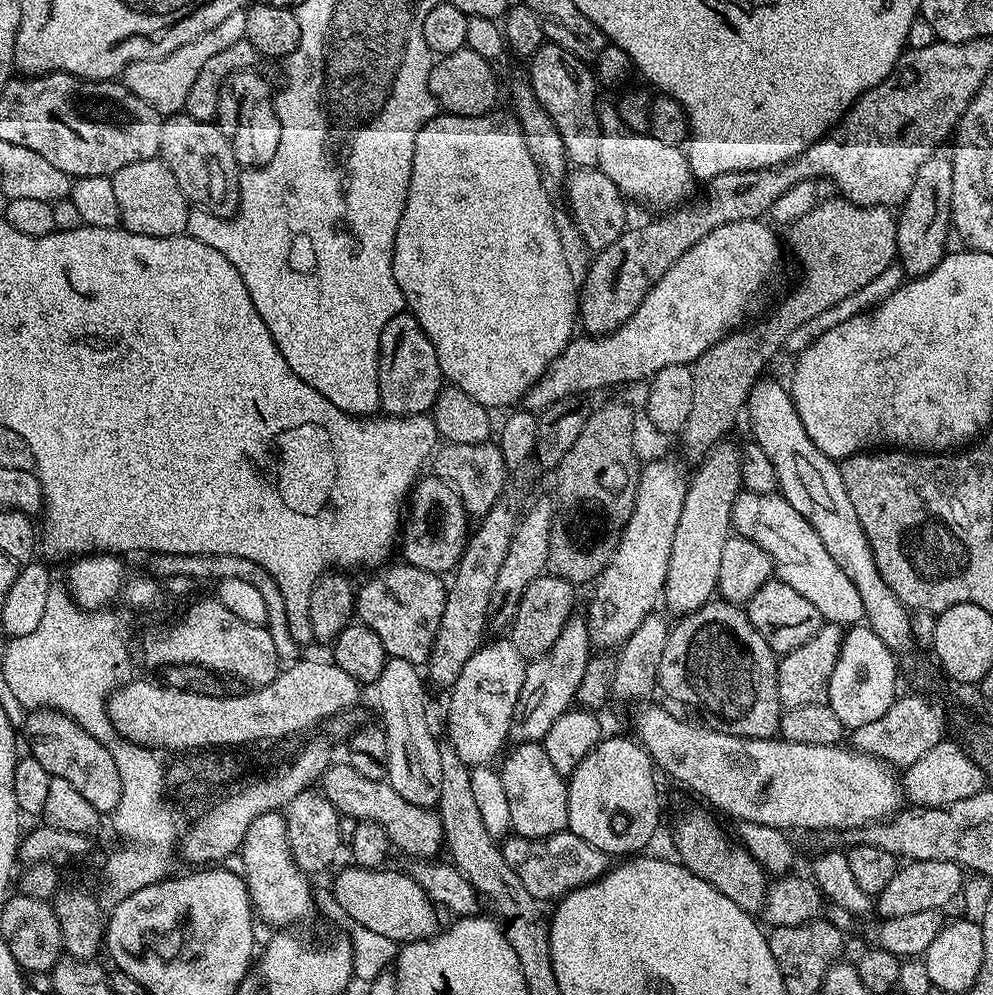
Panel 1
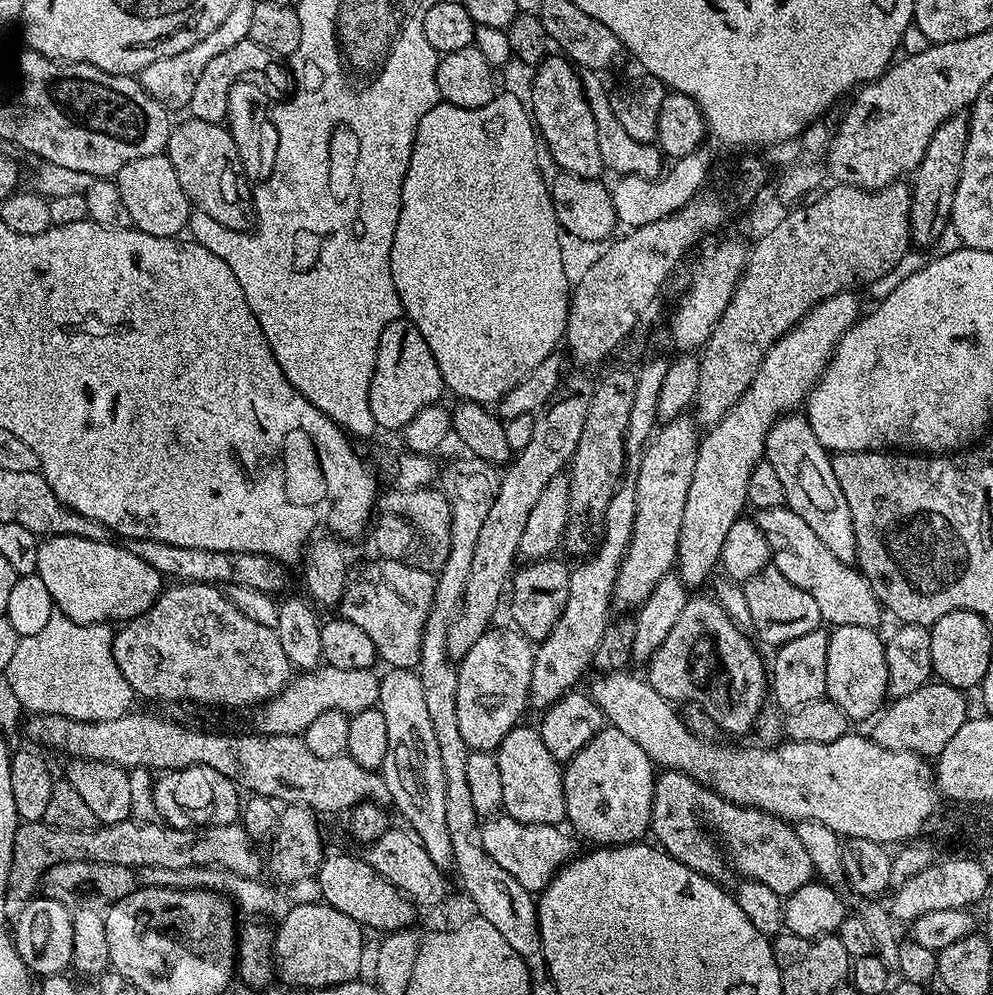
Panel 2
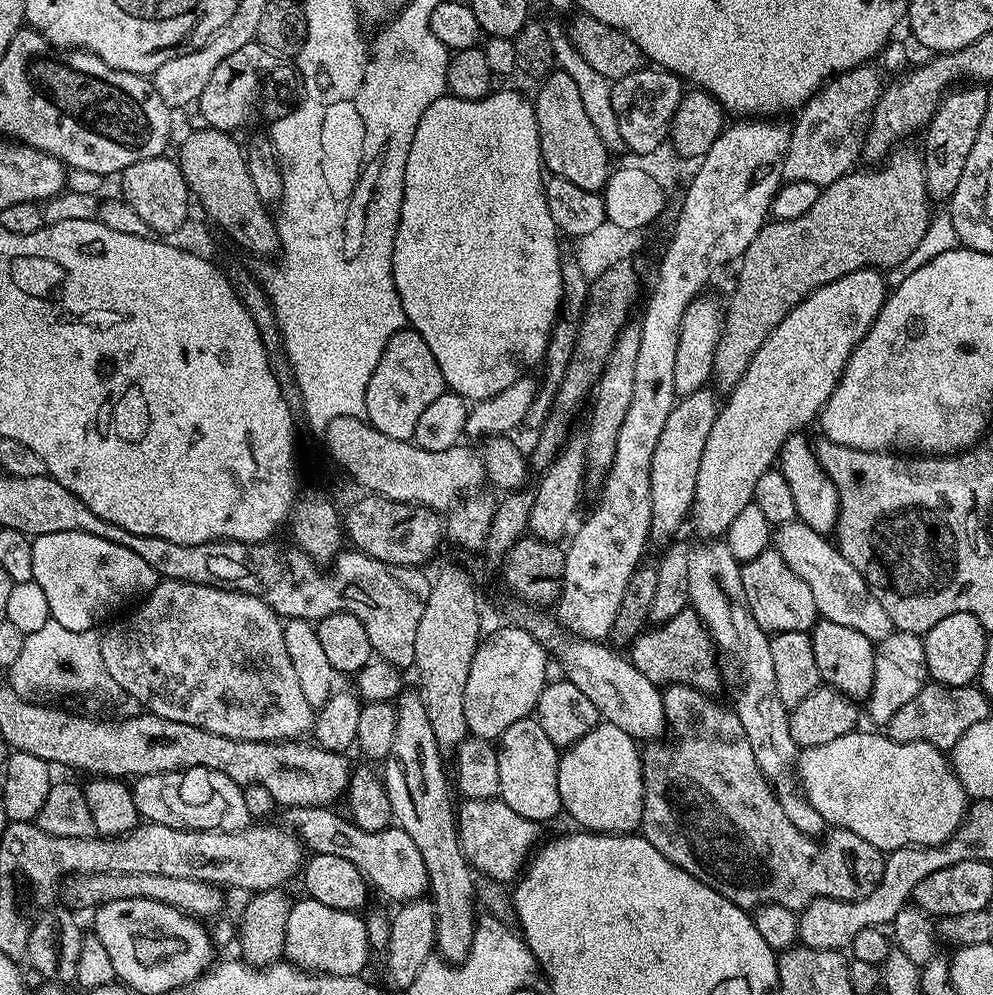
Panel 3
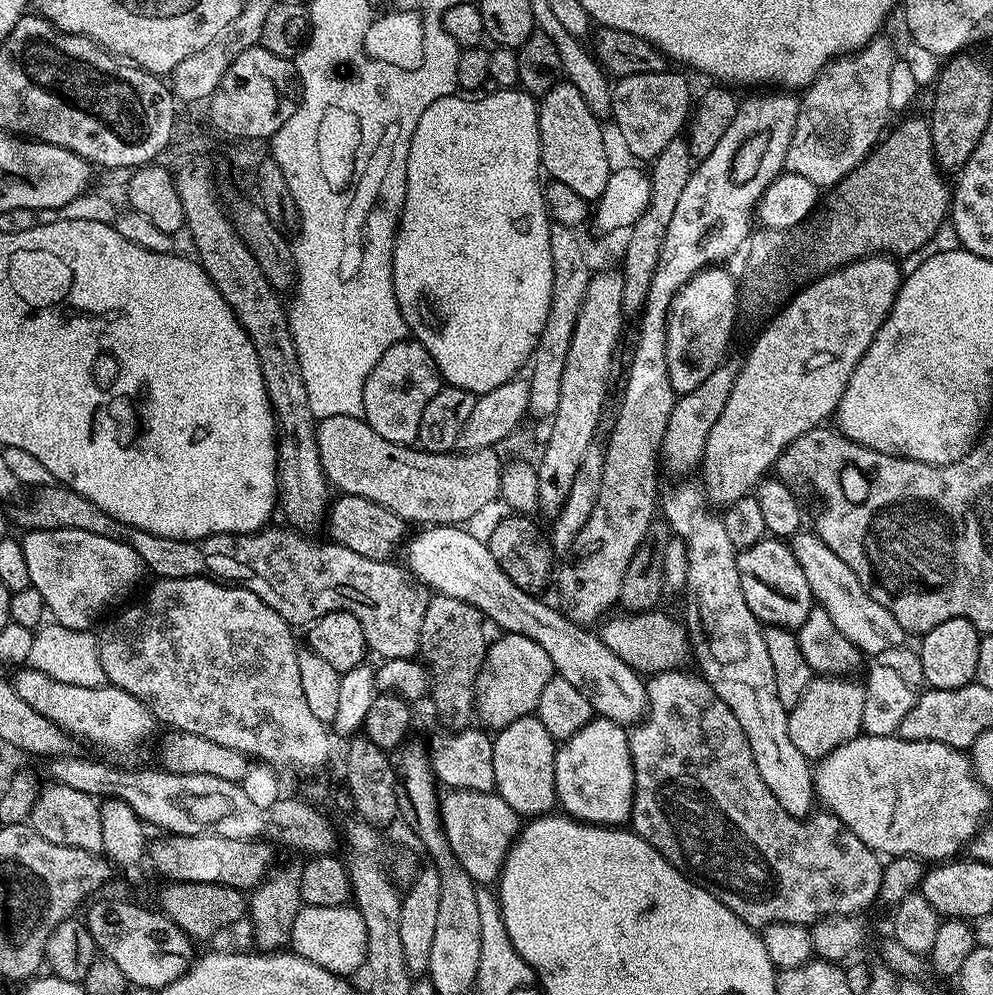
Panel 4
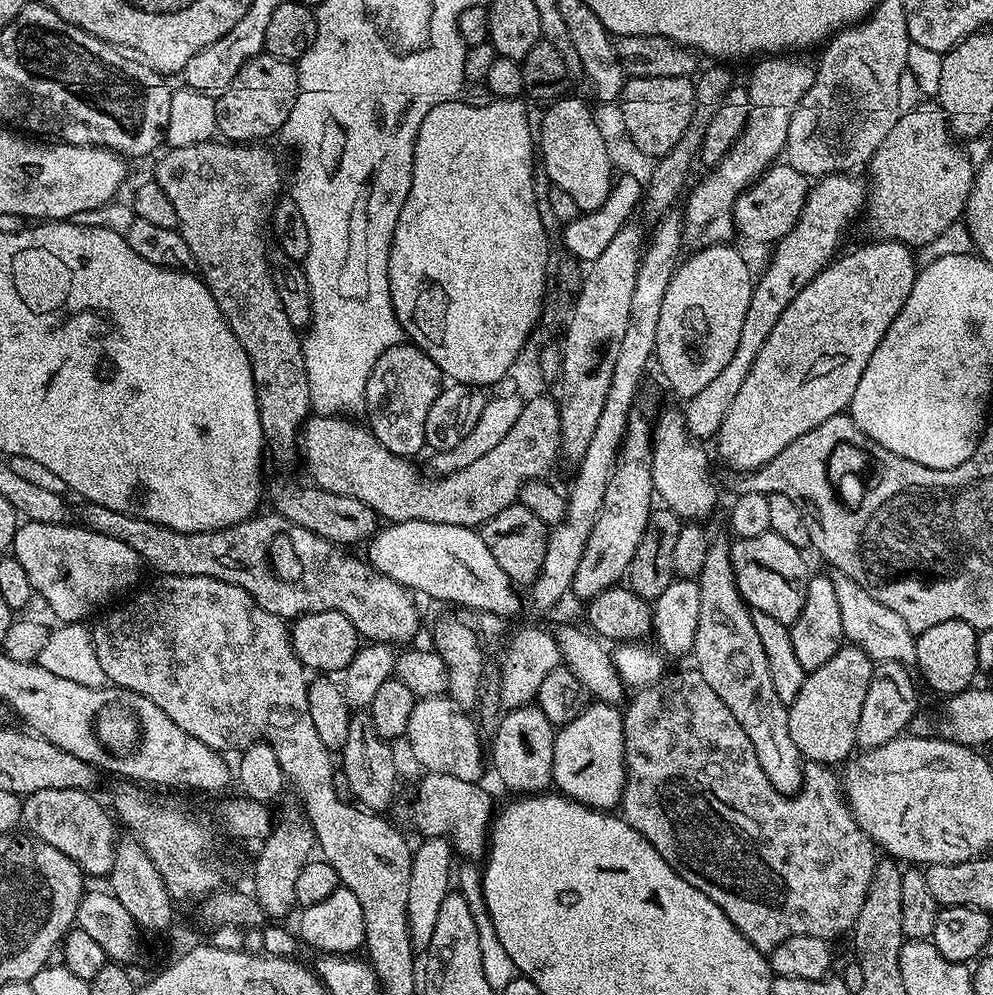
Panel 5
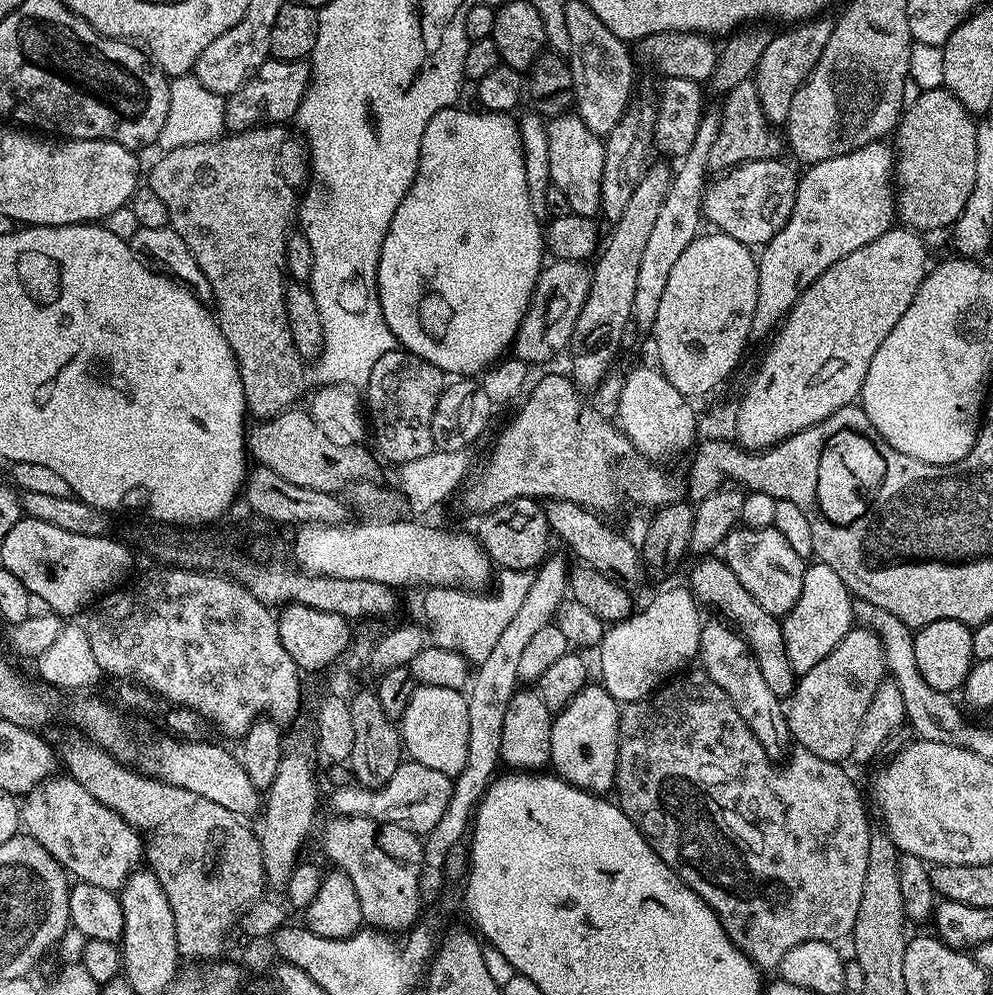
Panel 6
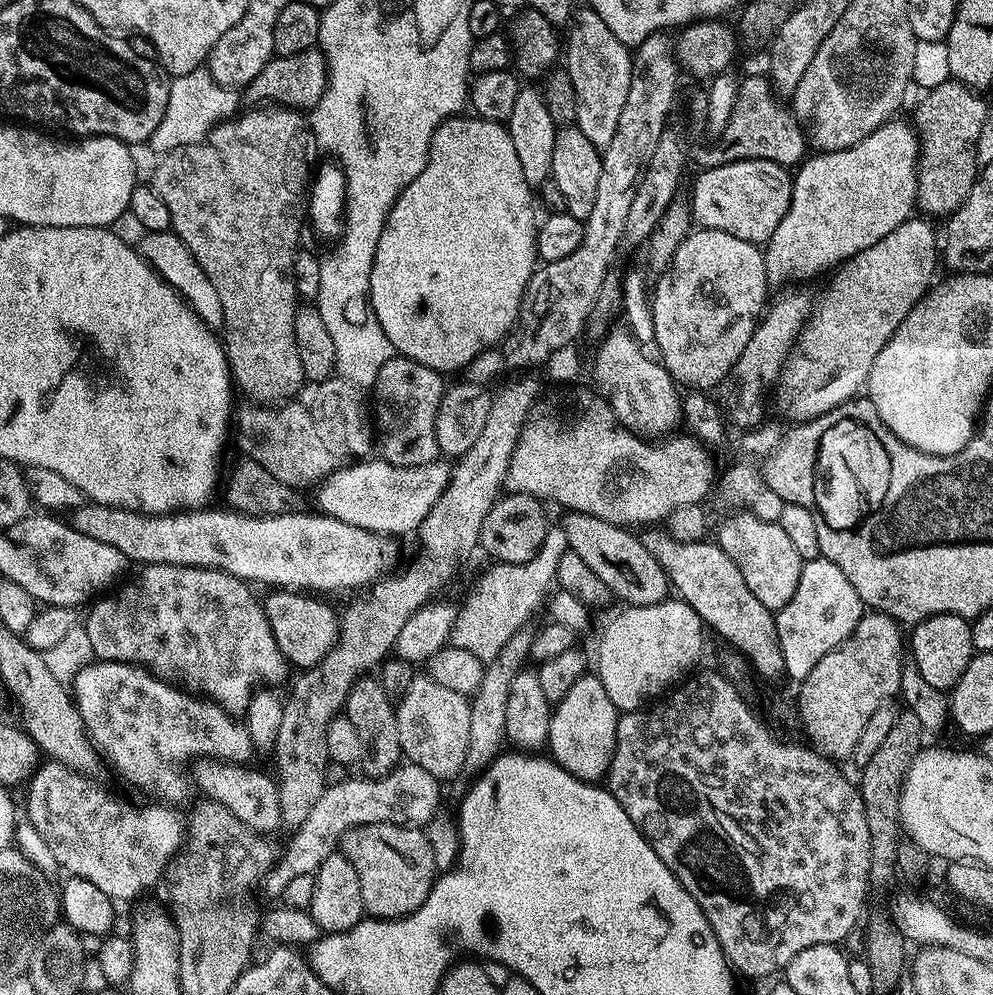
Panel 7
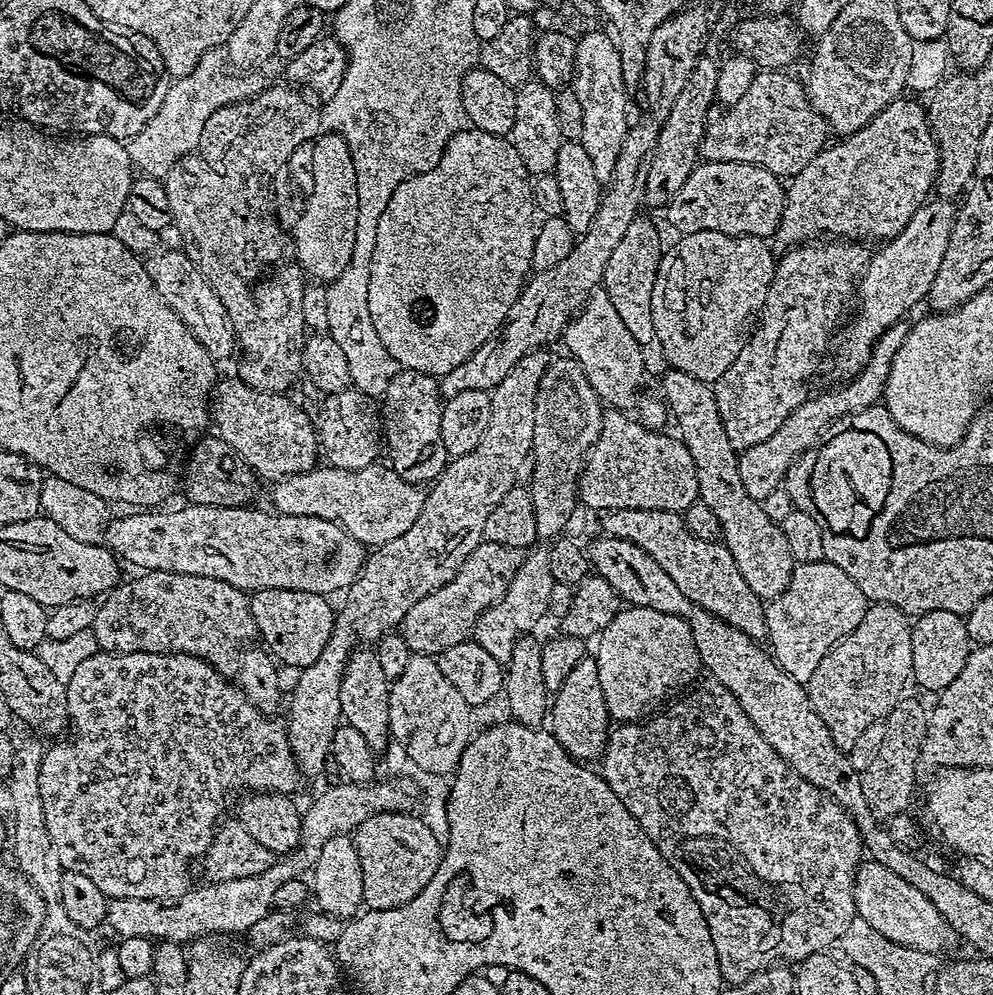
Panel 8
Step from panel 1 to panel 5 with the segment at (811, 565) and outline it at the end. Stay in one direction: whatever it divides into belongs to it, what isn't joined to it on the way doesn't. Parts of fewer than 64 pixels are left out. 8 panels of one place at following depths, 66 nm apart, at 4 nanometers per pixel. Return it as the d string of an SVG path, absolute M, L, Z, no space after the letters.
M840 574L835 577L834 594L838 594L838 610L842 614L842 630L845 637L855 647L862 649L873 662L890 660L899 664L915 665L916 636L906 626L906 622L902 622L902 618L898 618L898 614L894 614L894 610L882 606L882 602L878 602L849 576Z

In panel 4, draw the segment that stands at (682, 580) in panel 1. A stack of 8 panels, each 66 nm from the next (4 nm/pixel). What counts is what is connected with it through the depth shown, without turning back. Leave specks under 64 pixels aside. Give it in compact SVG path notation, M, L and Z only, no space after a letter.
M888 254L863 256L860 260L843 264L841 268L835 268L834 271L826 272L823 276L805 283L808 285L769 322L768 329L753 342L752 349L748 352L748 357L743 357L740 373L734 382L734 390L730 390L730 399L726 402L726 407L722 410L718 422L714 422L714 430L710 430L710 438L706 438L706 450L704 451L704 459L702 461L702 469L704 468L702 483L705 492L708 494L709 501L711 501L713 505L727 506L738 502L738 498L749 495L749 493L755 489L756 485L773 471L776 459L779 458L795 440L802 434L821 427L821 425L827 421L824 419L826 419L827 416L829 419L829 417L835 413L836 407L840 404L842 394L850 382L850 374L854 374L854 370L860 364L862 354L866 354L870 342L874 342L874 334L878 334L882 322L888 317L890 310L894 306L894 298L898 294L902 279L902 271L900 272L899 266L895 263L899 264Z

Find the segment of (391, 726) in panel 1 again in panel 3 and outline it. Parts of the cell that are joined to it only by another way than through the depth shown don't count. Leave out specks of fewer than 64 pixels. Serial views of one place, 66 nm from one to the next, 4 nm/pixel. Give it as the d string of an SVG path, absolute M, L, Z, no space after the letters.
M405 690L395 701L398 726L394 729L394 746L386 767L386 787L395 823L418 846L422 862L426 862L430 899L436 905L435 951L444 958L460 958L472 944L478 919L478 884L472 881L474 869L460 849L456 834L454 804L448 797L450 776L444 773L440 761L442 749L430 730L430 718L426 718L426 706L419 691Z

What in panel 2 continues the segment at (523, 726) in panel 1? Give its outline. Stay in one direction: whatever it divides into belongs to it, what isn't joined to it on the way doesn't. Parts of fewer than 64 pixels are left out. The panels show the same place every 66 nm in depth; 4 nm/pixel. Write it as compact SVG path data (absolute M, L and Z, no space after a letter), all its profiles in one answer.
M632 486L616 489L610 500L610 510L606 512L604 534L600 537L594 551L581 559L577 568L571 569L572 577L568 587L566 606L554 626L554 630L535 649L534 670L530 678L528 698L531 707L537 710L549 708L558 698L573 691L580 675L590 668L595 651L602 642L603 632L610 621L608 611L613 611L612 587L630 546L634 516L636 514L636 490Z

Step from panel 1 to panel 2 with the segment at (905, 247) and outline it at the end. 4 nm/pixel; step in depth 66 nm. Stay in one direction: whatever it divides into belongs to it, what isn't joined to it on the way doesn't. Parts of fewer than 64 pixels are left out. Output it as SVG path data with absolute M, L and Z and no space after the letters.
M957 114L938 126L934 138L930 138L930 146L926 146L926 154L922 154L922 162L911 177L910 226L913 245L934 243L943 234L944 228L946 232L949 227L954 194L958 194L958 178L962 178L962 158L966 158L969 121L967 115Z

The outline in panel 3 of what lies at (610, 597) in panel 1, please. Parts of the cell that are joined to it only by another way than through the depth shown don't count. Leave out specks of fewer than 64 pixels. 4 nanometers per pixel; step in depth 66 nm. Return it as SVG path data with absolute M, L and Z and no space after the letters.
M705 386L688 396L680 396L670 410L670 418L666 418L666 426L662 426L658 447L650 458L650 536L653 541L671 541L692 511L702 450L706 450L706 438L710 438L714 418L721 409L715 394L711 387Z

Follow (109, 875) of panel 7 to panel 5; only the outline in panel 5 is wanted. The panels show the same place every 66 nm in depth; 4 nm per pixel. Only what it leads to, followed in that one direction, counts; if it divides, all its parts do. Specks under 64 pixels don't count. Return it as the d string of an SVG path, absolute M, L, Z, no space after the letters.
M47 788L29 792L22 800L22 824L37 840L54 846L54 850L62 850L62 854L66 854L66 858L74 861L89 877L107 877L116 861L117 825L109 809L105 805L104 809L94 797L92 792L82 790Z

